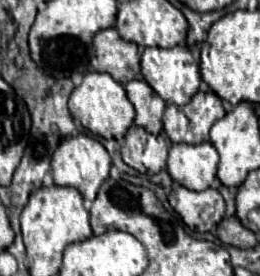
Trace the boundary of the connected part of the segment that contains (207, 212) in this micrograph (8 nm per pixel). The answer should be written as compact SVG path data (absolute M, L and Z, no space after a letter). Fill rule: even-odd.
M175 184L169 194L169 204L195 232L211 232L225 216L225 200L215 188L195 192Z

